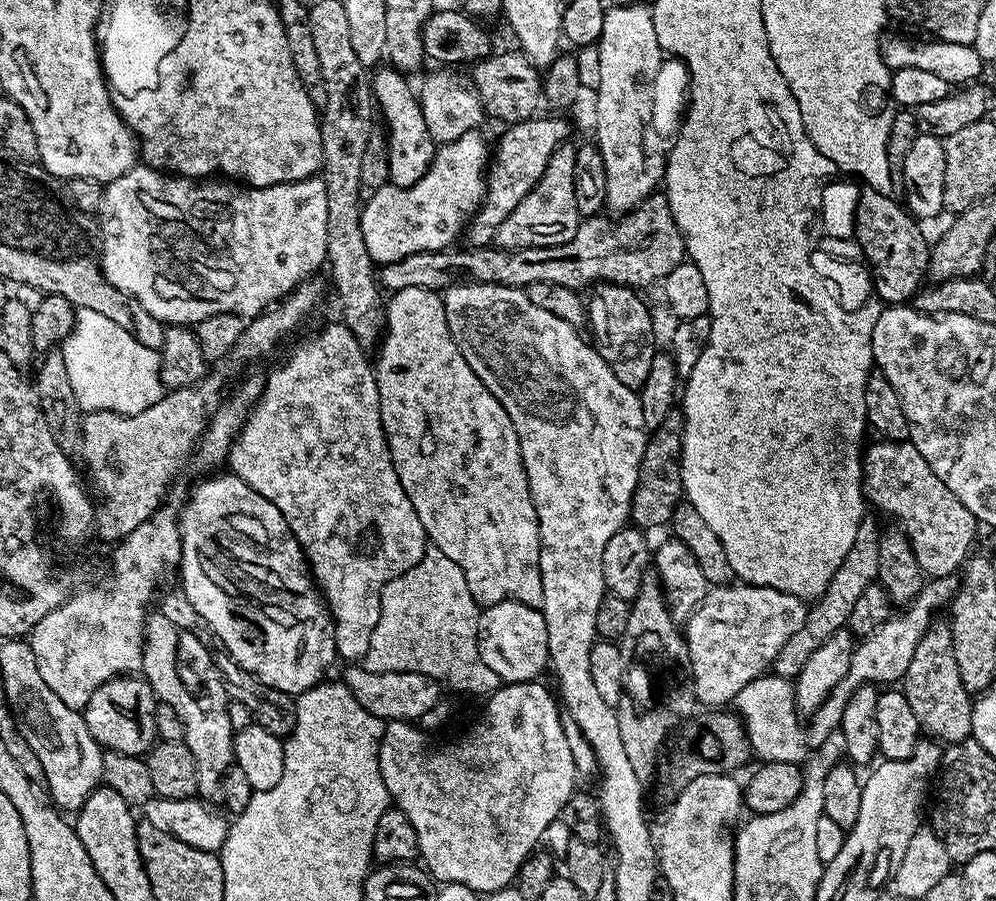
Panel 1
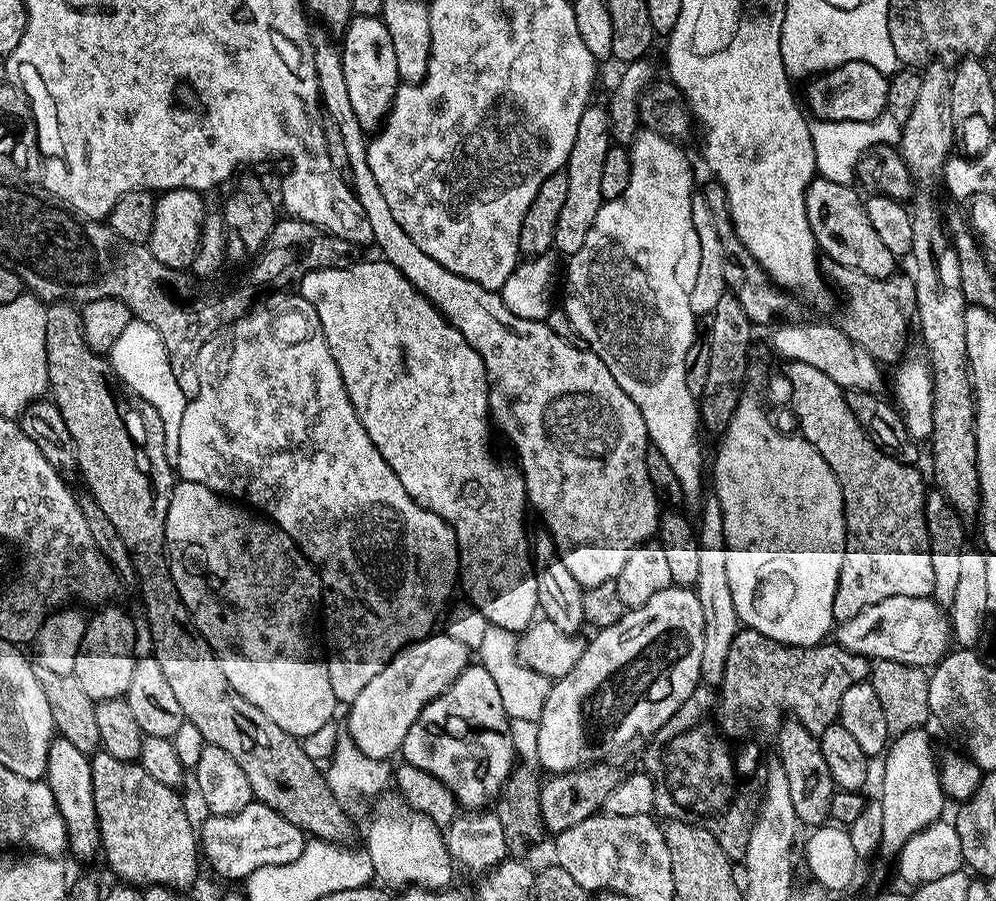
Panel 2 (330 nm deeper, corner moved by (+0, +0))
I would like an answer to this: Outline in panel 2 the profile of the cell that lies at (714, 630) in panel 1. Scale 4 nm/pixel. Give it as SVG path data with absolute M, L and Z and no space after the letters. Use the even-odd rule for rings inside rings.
M899 596L874 602L874 606L866 606L854 618L843 621L834 636L840 639L839 647L845 652L925 670L935 668L950 651L950 625L945 611L926 596Z

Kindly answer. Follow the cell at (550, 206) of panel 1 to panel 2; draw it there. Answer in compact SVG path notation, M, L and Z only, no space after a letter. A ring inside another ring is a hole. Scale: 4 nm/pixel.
M602 107L585 108L582 119L578 122L578 135L574 137L574 150L570 150L570 158L566 165L569 178L566 202L558 215L557 229L554 230L553 242L557 253L571 258L578 250L582 250L582 242L586 242L586 234L590 234L590 226L594 226L594 218L602 203L602 165L606 162L606 150L610 146L609 113Z

